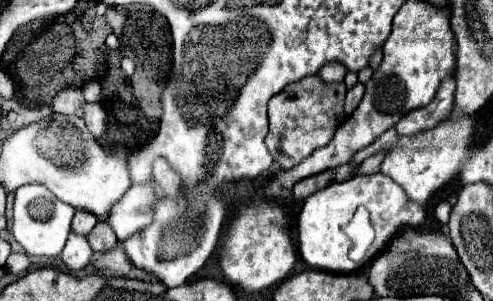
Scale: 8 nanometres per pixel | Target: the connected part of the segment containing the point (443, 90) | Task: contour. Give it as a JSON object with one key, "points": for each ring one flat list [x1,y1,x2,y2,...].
{"points":[[448,77,442,81,436,97,432,99,432,103,428,103,426,107,414,109,410,113,406,113,398,125,396,131,398,135,416,135,428,129,434,129,438,123,442,123,444,119,448,119,452,115,454,109,454,89,456,89,456,81,454,77]]}

